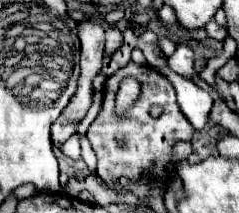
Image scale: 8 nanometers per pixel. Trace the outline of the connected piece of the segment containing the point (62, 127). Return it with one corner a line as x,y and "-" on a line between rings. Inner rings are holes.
61,115
53,127
51,127
51,137
53,137
53,145
61,145
65,143
71,135
77,133
77,121
67,121
65,115

